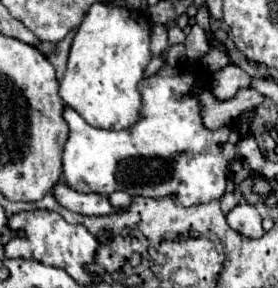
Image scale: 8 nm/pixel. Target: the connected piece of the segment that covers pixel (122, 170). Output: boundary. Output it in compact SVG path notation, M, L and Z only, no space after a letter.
M168 62L152 74L150 78L142 80L138 84L138 90L142 94L142 120L126 130L102 130L90 126L86 120L82 120L72 108L66 106L64 120L70 126L70 136L64 146L62 156L62 170L64 180L70 188L86 194L100 194L108 196L116 190L124 190L130 196L144 196L144 198L176 198L176 206L198 206L208 204L210 200L218 200L224 190L230 176L230 166L240 160L236 146L242 138L252 136L252 124L248 130L240 130L236 120L230 124L224 124L220 128L206 128L202 122L202 106L200 106L200 90L208 86L206 78L200 78L200 74L192 68L172 68Z

